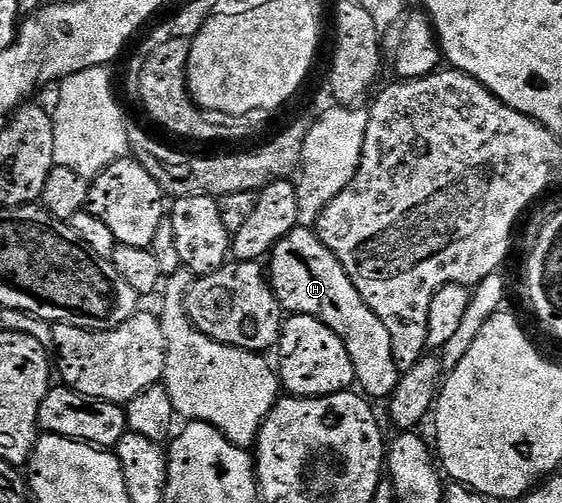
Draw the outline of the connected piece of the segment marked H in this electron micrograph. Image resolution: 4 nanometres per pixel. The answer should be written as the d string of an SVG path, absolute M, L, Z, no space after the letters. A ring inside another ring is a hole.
M297 226L285 239L278 241L267 260L266 274L268 282L272 284L272 291L285 312L314 317L334 329L338 337L342 337L346 353L350 353L350 361L354 361L355 386L369 400L388 400L402 374L394 361L394 345L390 345L390 333L386 333L386 325L378 321L374 309L362 301L362 293L354 289L354 281L350 281L338 257L326 249L315 230Z

